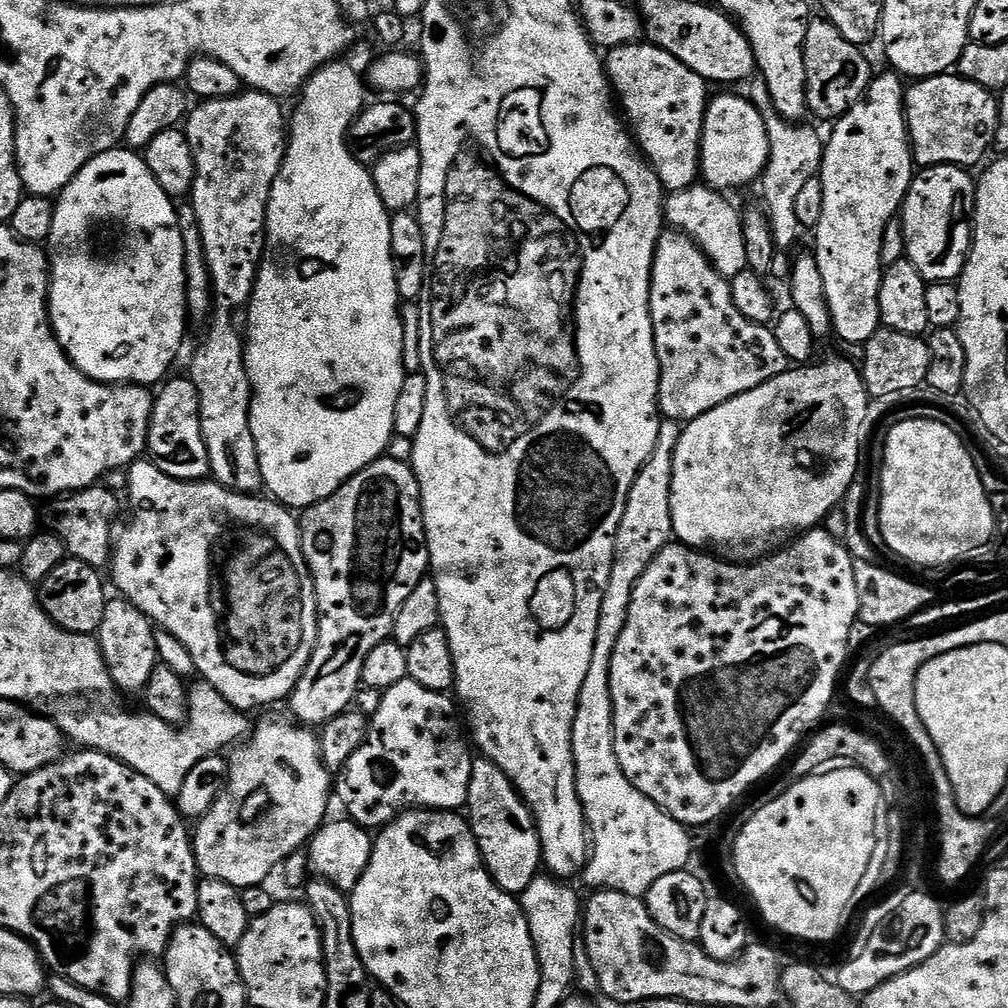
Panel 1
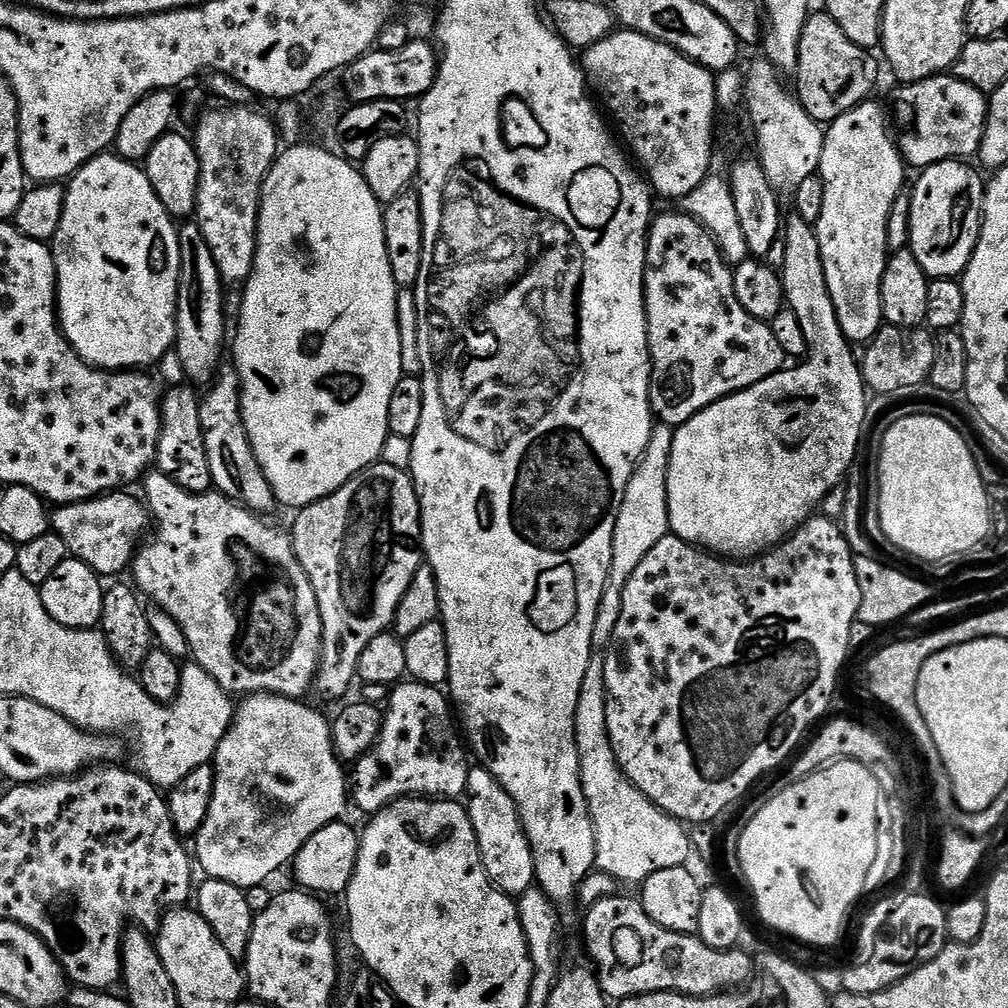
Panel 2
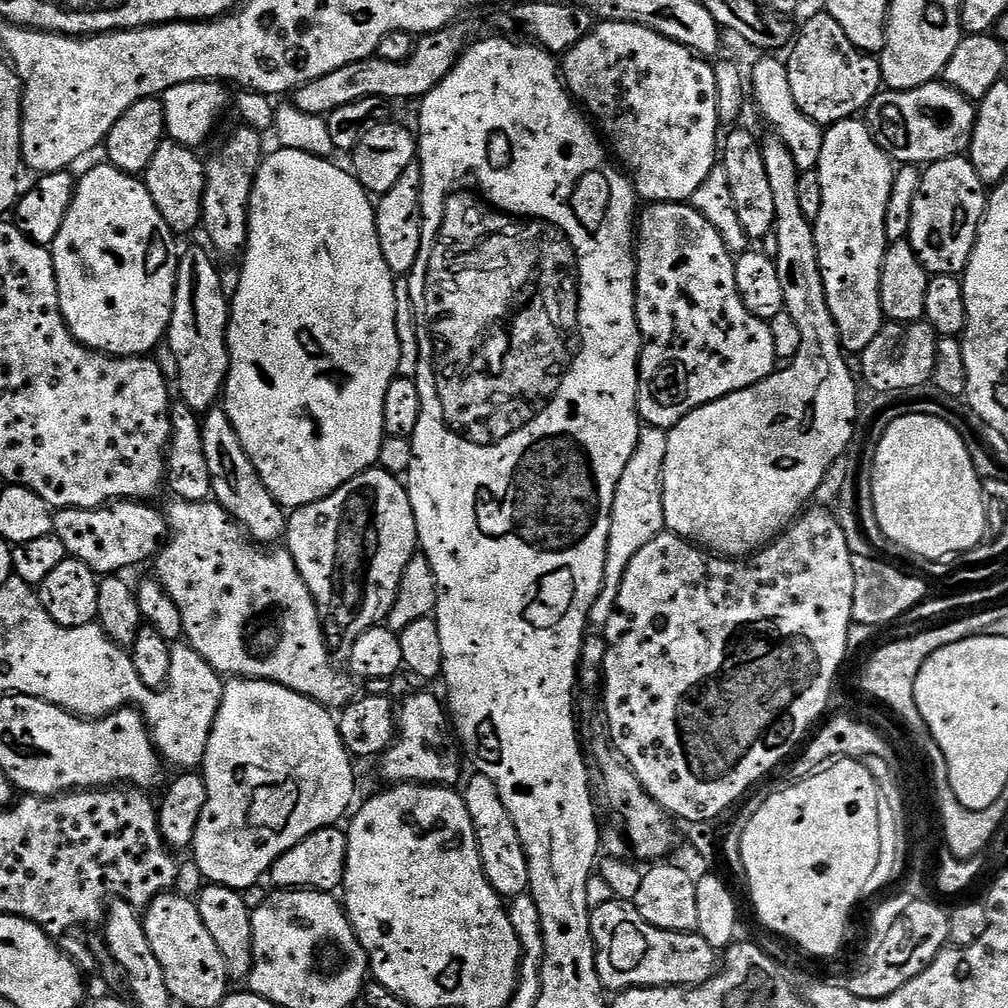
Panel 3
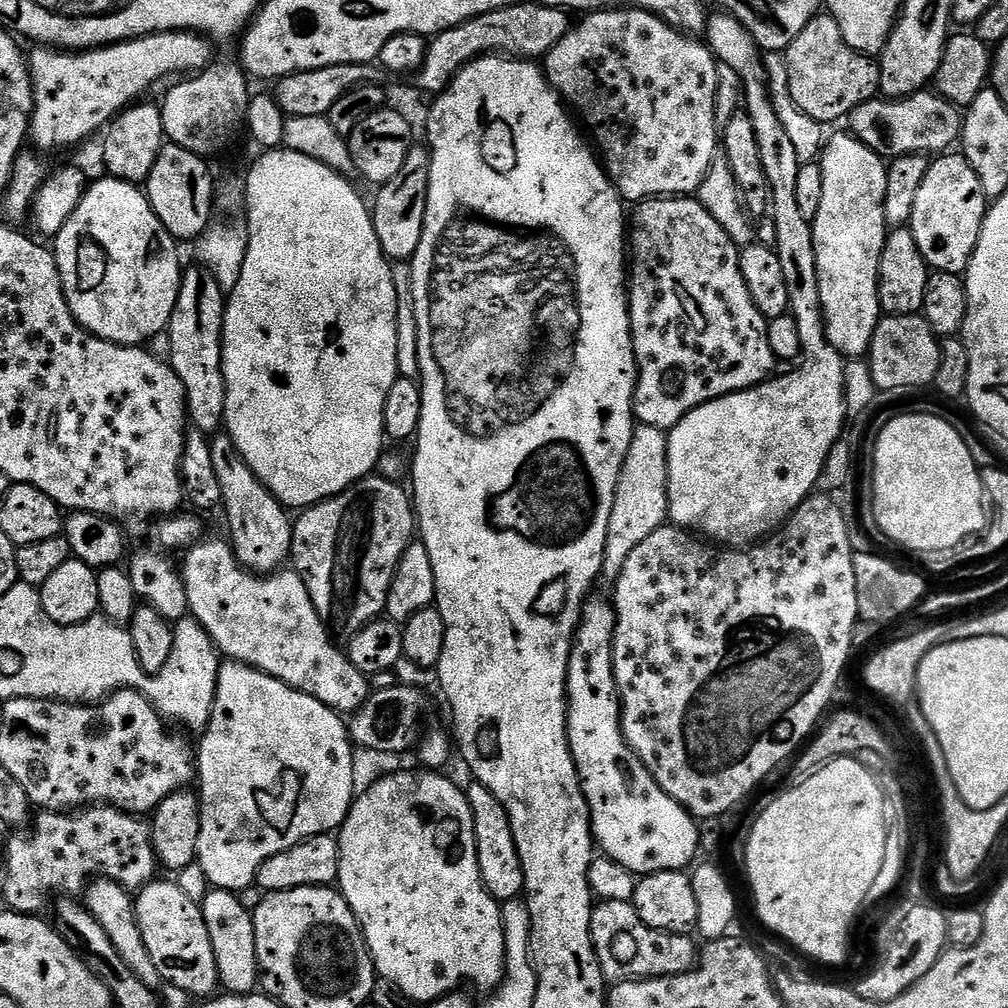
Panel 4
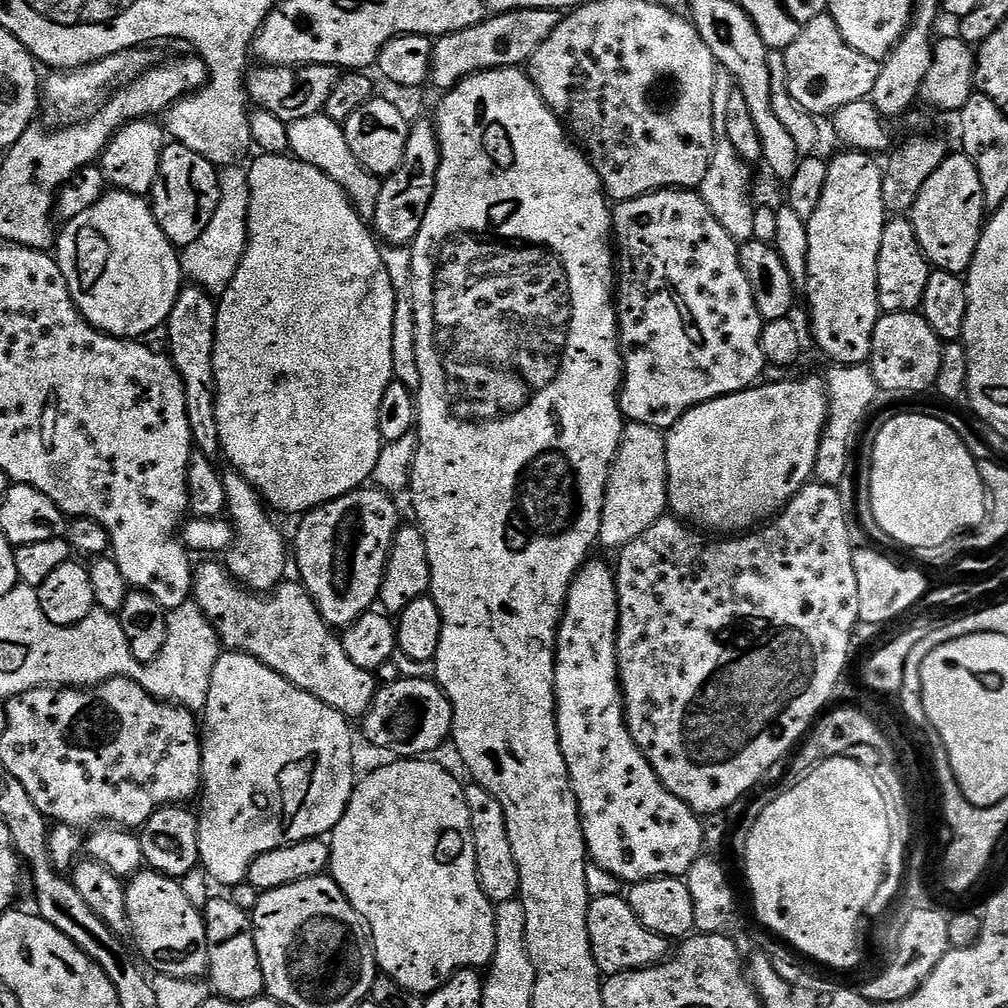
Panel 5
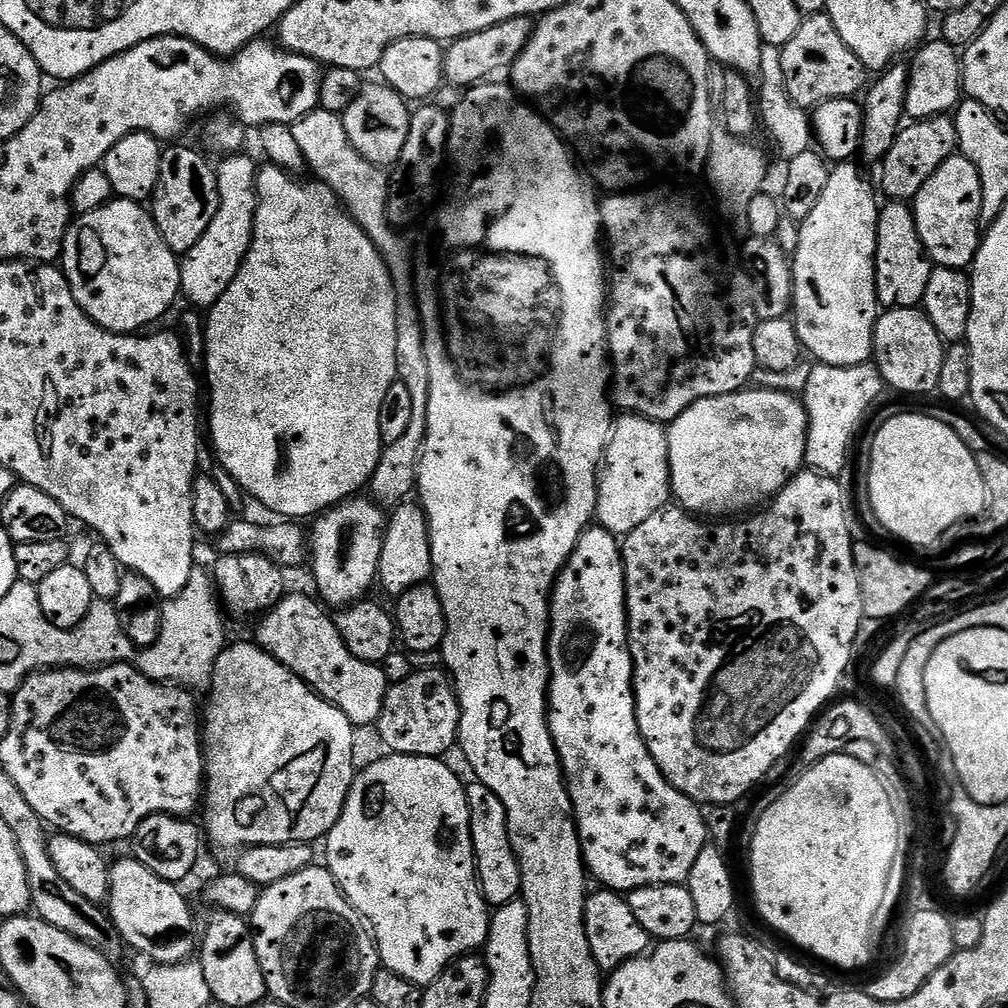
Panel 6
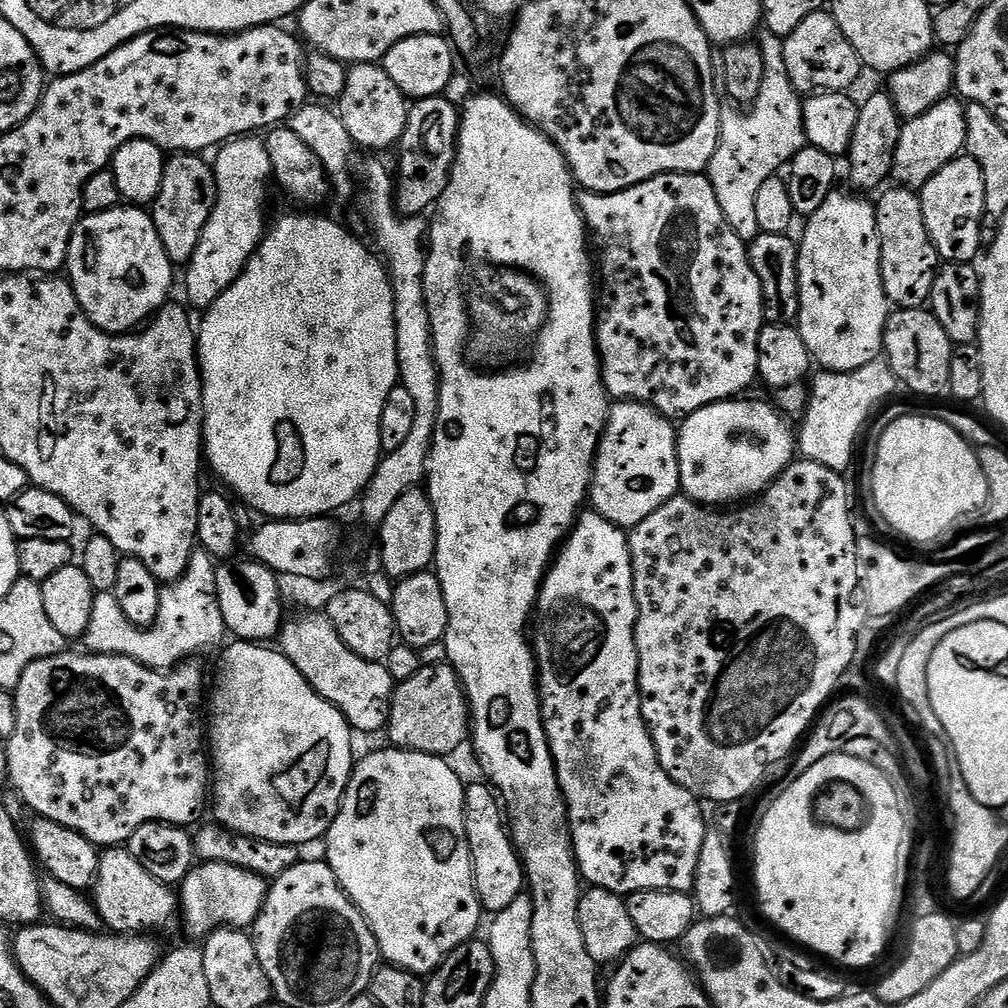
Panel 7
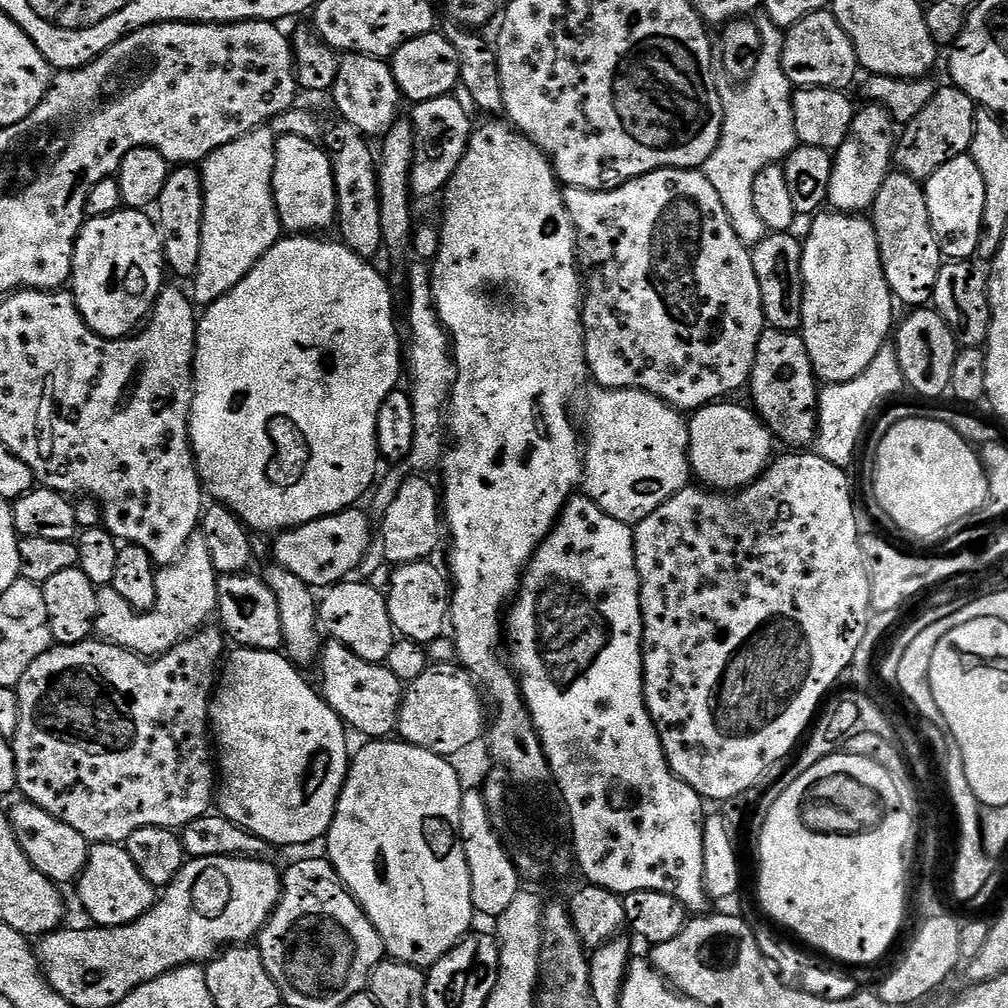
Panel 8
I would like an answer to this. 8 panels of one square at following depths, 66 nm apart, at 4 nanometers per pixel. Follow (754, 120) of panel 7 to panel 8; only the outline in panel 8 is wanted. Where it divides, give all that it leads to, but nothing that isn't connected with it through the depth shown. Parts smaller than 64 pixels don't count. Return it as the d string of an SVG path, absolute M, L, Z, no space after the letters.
M767 14L761 15L758 23L762 34L762 58L758 58L754 74L750 74L750 78L739 86L727 78L719 81L720 101L724 111L720 141L702 165L704 177L710 186L714 186L718 198L722 198L722 206L726 206L734 234L738 234L738 238L746 245L748 222L740 222L740 218L758 216L754 207L754 178L758 178L766 166L787 160L798 147L792 105L794 86L782 70L784 32Z

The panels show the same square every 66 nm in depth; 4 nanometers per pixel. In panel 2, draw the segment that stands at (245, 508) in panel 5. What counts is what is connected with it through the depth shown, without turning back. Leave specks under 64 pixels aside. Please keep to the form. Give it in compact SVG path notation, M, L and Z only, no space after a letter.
M221 371L211 381L208 393L203 393L200 401L200 417L202 418L202 434L206 446L206 458L210 462L212 488L221 492L228 500L243 504L245 508L257 514L269 514L277 511L276 495L266 482L266 474L262 474L262 466L258 466L258 458L254 458L254 450L248 441L244 423L240 417L238 403L238 377L235 371Z

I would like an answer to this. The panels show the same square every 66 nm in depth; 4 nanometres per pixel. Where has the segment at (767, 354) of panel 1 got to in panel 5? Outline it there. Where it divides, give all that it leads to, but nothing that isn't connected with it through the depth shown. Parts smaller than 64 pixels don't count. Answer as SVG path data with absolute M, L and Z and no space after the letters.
M662 188L659 192L647 192L645 196L633 200L619 201L612 208L612 236L614 252L618 257L618 287L614 292L614 303L616 321L620 323L620 353L624 359L624 378L620 386L620 412L625 421L667 430L677 424L694 406L753 387L761 379L759 376L763 374L764 368L766 369L760 345L766 322L760 317L760 311L754 302L754 290L750 290L750 282L740 265L738 242L724 229L722 222L718 222L718 218L710 214L699 191Z

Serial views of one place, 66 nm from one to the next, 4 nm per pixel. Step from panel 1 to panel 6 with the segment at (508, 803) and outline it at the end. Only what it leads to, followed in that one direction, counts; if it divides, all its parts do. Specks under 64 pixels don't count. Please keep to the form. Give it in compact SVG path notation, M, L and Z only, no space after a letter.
M472 782L467 785L468 809L470 810L470 834L472 845L476 855L476 879L480 881L480 893L484 900L493 909L501 908L506 902L517 899L520 896L520 867L518 858L510 846L510 834L508 833L508 819L506 818L506 806L502 806L502 798L494 794L484 784Z

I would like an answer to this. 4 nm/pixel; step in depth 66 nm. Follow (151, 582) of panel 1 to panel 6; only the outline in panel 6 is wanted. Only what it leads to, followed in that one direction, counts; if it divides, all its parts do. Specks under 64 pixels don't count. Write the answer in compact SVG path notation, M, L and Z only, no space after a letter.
M285 595L280 603L259 617L255 643L265 652L271 652L274 659L282 662L282 666L289 668L322 699L342 710L353 726L375 725L390 687L384 669L362 658L354 658L346 642L342 642L335 619L327 616L323 612L325 609L313 600L308 596Z

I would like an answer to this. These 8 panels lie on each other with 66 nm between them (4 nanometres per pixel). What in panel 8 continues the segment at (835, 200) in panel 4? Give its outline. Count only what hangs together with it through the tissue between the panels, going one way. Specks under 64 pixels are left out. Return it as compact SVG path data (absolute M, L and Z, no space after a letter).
M824 210L812 222L808 241L805 239L802 244L804 301L798 331L804 338L817 381L824 383L825 380L829 386L835 386L858 378L858 374L862 374L862 370L866 370L866 366L870 366L870 362L874 362L874 358L880 355L880 351L889 343L894 332L894 297L882 270L876 225L871 219L860 214Z

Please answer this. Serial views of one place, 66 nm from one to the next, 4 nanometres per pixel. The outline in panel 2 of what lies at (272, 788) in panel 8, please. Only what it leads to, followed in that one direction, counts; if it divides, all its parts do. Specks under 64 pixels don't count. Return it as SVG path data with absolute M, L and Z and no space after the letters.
M253 692L245 695L241 700L244 701L241 704L239 701L235 705L232 725L229 726L228 733L224 735L216 747L216 755L214 757L216 781L212 791L212 801L210 802L210 810L202 822L199 832L194 837L194 843L196 843L194 856L198 861L199 867L200 864L204 867L205 873L203 875L205 877L221 880L222 882L230 882L234 886L247 890L268 882L268 879L283 864L284 867L291 865L292 859L298 854L298 850L311 836L318 834L318 830L322 830L322 826L335 824L343 817L340 815L344 812L344 803L347 805L350 800L350 780L346 775L345 765L340 757L337 756L332 745L332 725L327 715L324 717L318 709L304 704L308 702L305 702L303 699L290 696L275 696L273 692Z

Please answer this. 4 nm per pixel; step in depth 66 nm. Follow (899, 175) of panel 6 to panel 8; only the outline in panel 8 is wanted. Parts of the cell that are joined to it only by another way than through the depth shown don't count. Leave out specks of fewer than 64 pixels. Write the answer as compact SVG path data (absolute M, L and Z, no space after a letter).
M937 87L934 98L926 102L926 110L922 110L922 114L918 114L918 118L909 124L903 125L896 142L895 167L921 182L928 181L934 170L946 166L946 162L965 155L971 149L976 133L978 106L961 88L947 87Z

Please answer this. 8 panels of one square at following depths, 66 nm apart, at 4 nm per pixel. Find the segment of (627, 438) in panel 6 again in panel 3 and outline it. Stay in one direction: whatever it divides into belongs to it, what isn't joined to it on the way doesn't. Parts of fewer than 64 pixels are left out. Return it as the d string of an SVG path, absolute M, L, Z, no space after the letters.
M641 427L638 446L634 446L634 454L630 462L626 462L626 470L622 470L622 478L614 494L614 510L608 535L602 590L588 615L588 623L593 629L603 629L612 613L616 611L618 590L622 586L622 574L626 574L626 566L630 566L630 558L634 558L634 554L638 554L638 550L642 550L646 542L654 542L657 534L665 531L664 463L667 441L668 433L665 429Z

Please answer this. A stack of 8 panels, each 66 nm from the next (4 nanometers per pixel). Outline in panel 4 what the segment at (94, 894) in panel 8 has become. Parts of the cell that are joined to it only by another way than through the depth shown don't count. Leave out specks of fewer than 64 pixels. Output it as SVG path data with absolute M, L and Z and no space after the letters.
M154 878L134 896L142 942L146 942L146 950L150 950L150 958L154 958L154 966L158 966L158 974L165 985L186 990L193 998L211 997L220 979L214 962L214 946L210 946L210 934L206 930L204 909L188 897L186 889L160 879Z

